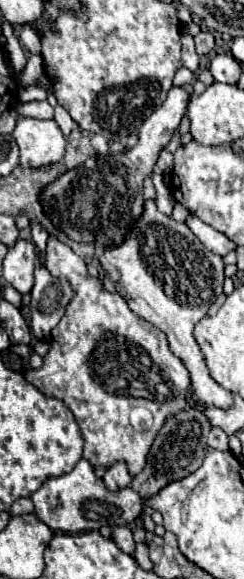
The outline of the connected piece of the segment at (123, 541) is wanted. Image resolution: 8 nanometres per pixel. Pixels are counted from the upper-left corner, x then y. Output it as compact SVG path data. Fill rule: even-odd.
M115 527L111 539L117 543L117 547L121 551L125 551L127 555L133 557L133 553L135 553L135 541L133 541L133 535L131 535L129 527Z

